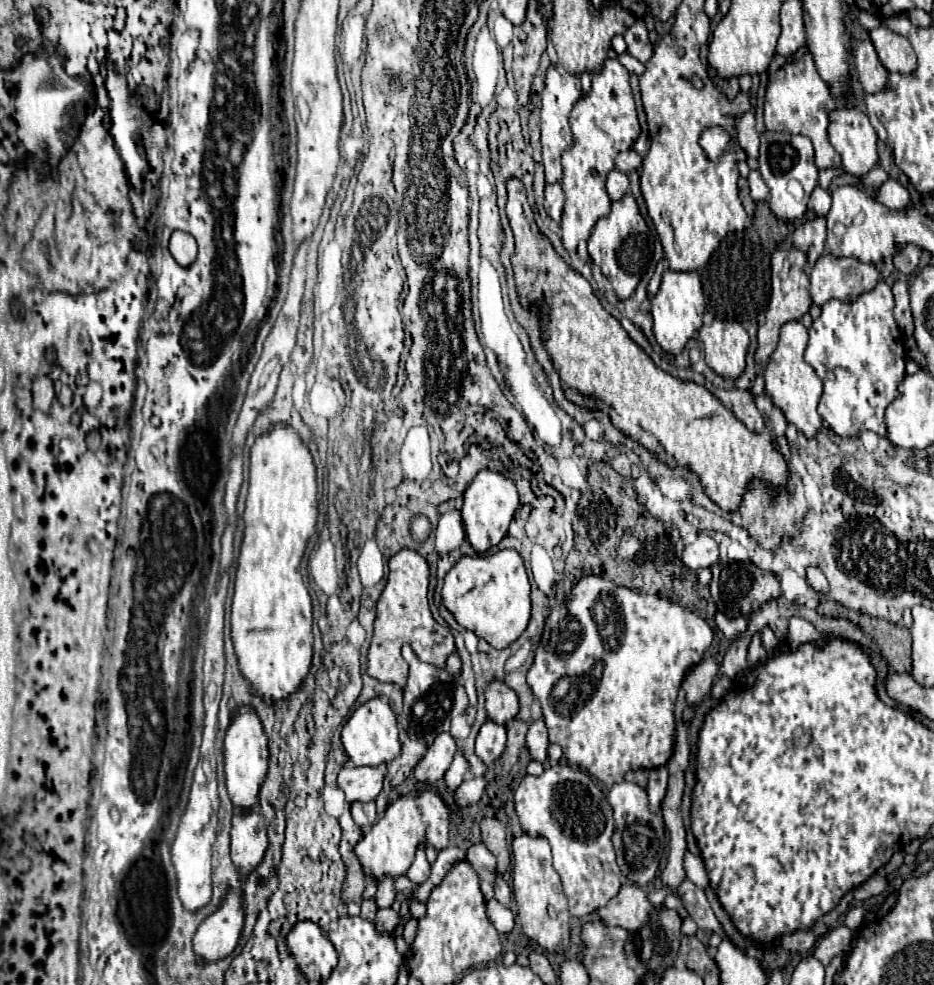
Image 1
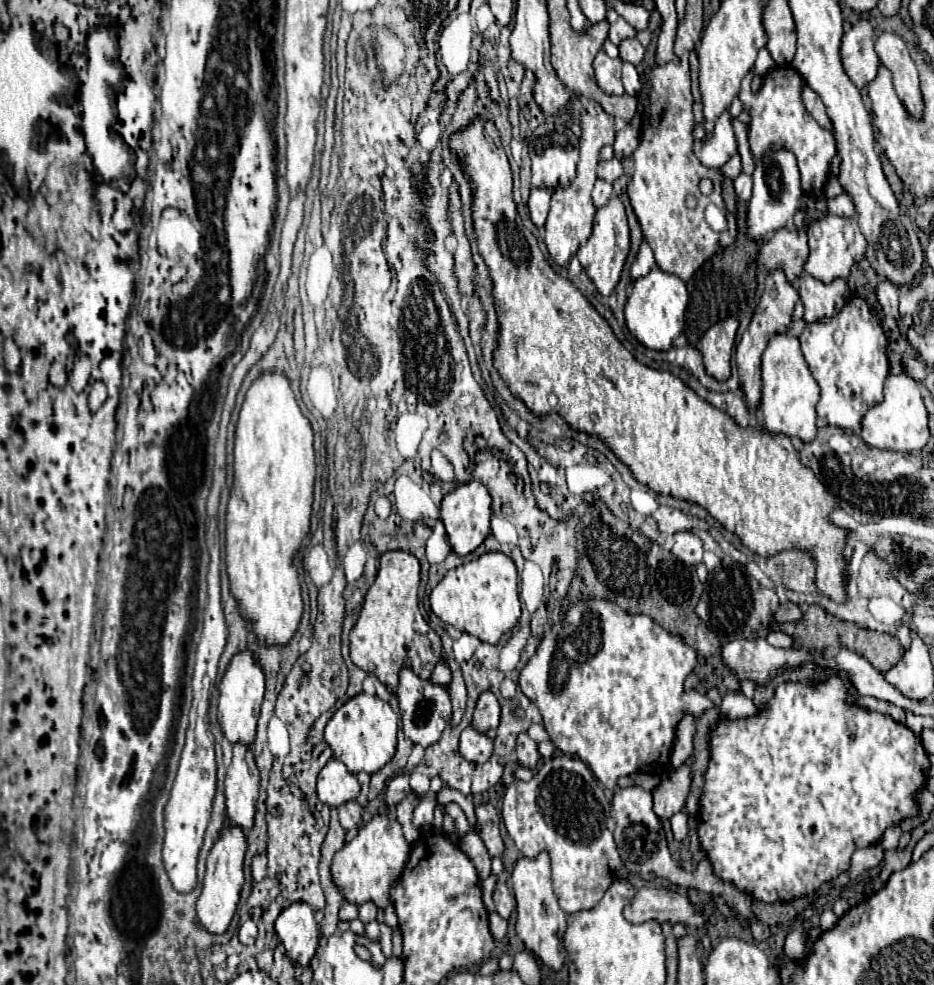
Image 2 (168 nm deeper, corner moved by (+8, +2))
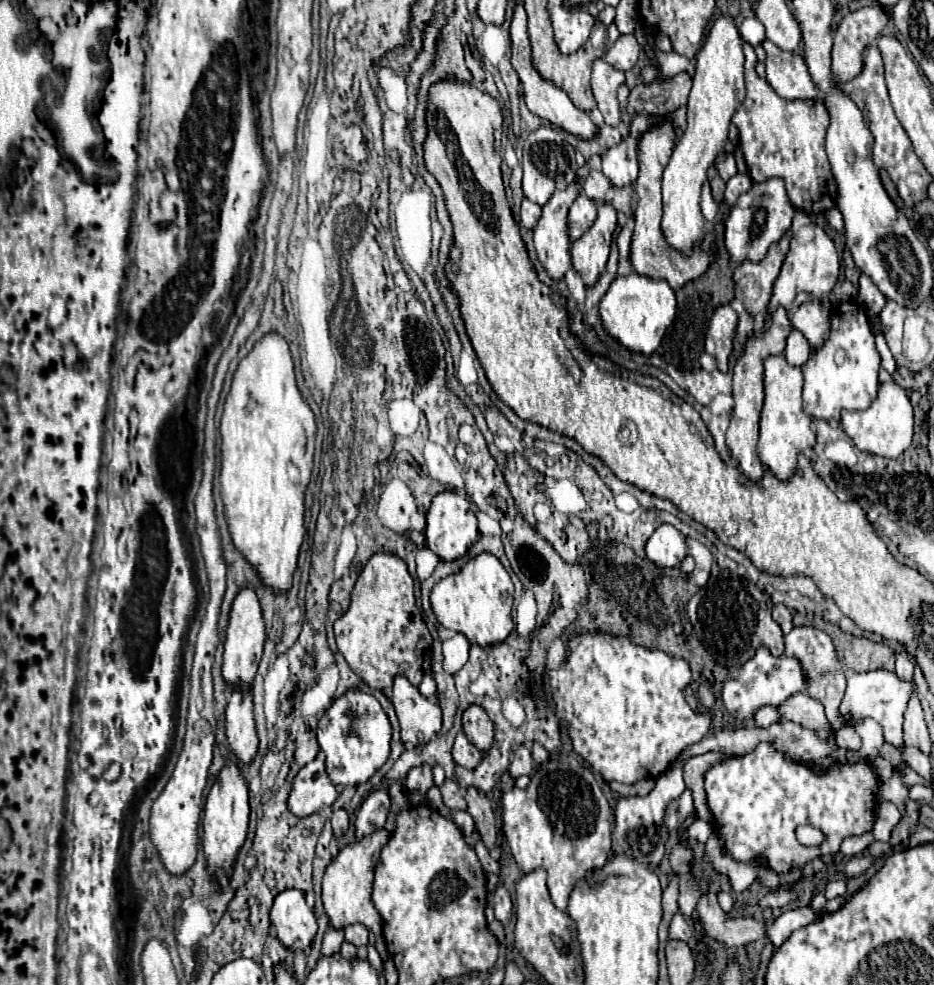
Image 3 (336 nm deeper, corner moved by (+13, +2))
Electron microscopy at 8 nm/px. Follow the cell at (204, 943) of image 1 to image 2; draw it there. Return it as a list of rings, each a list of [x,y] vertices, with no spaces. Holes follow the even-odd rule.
[[[225,823],[225,827],[219,831],[219,839],[213,843],[209,857],[207,857],[207,869],[203,879],[203,893],[197,901],[197,917],[199,923],[211,931],[211,933],[223,933],[237,909],[239,903],[239,891],[243,887],[243,857],[247,851],[247,835],[241,827]]]

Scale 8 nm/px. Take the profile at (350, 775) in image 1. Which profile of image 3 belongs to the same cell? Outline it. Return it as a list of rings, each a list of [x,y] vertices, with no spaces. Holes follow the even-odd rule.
[[[324,755],[316,757],[294,777],[294,787],[288,797],[288,807],[298,817],[316,813],[322,807],[330,807],[338,799],[338,789],[330,781],[324,765]]]

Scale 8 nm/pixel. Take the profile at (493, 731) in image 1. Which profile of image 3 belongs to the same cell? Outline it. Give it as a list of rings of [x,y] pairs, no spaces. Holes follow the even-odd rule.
[[[460,731],[460,733],[456,735],[452,755],[454,755],[454,761],[456,761],[458,765],[466,767],[466,769],[474,769],[474,767],[482,761],[482,751],[466,739],[466,733],[464,733],[464,731]]]

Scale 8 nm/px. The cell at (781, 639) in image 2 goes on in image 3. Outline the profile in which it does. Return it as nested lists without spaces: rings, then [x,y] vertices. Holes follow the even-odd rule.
[[[794,627],[788,635],[784,635],[784,643],[786,643],[784,653],[790,657],[796,655],[802,661],[802,665],[806,667],[806,673],[810,677],[808,693],[812,697],[836,697],[836,707],[832,705],[832,731],[836,733],[838,729],[842,729],[848,723],[848,715],[842,713],[842,709],[840,709],[840,703],[844,699],[844,689],[846,689],[846,677],[844,677],[842,665],[836,657],[832,639],[816,627]]]

